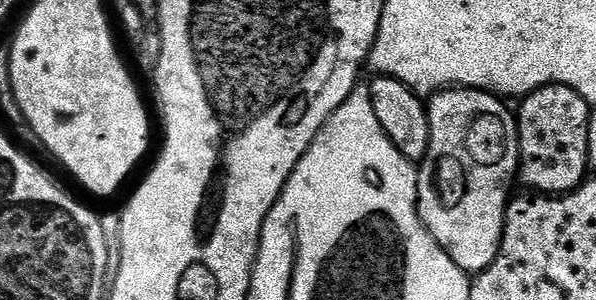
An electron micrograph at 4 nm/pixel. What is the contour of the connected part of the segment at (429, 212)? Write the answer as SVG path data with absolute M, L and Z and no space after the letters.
M449 86L442 92L437 92L427 101L428 121L430 122L430 146L428 153L418 164L418 202L416 209L420 212L420 221L426 226L428 233L436 239L438 246L450 254L450 258L458 267L469 274L485 272L494 262L494 258L500 249L502 234L504 233L504 215L508 209L512 183L515 185L520 170L520 129L517 117L507 109L505 101L501 97L483 89L471 86Z

